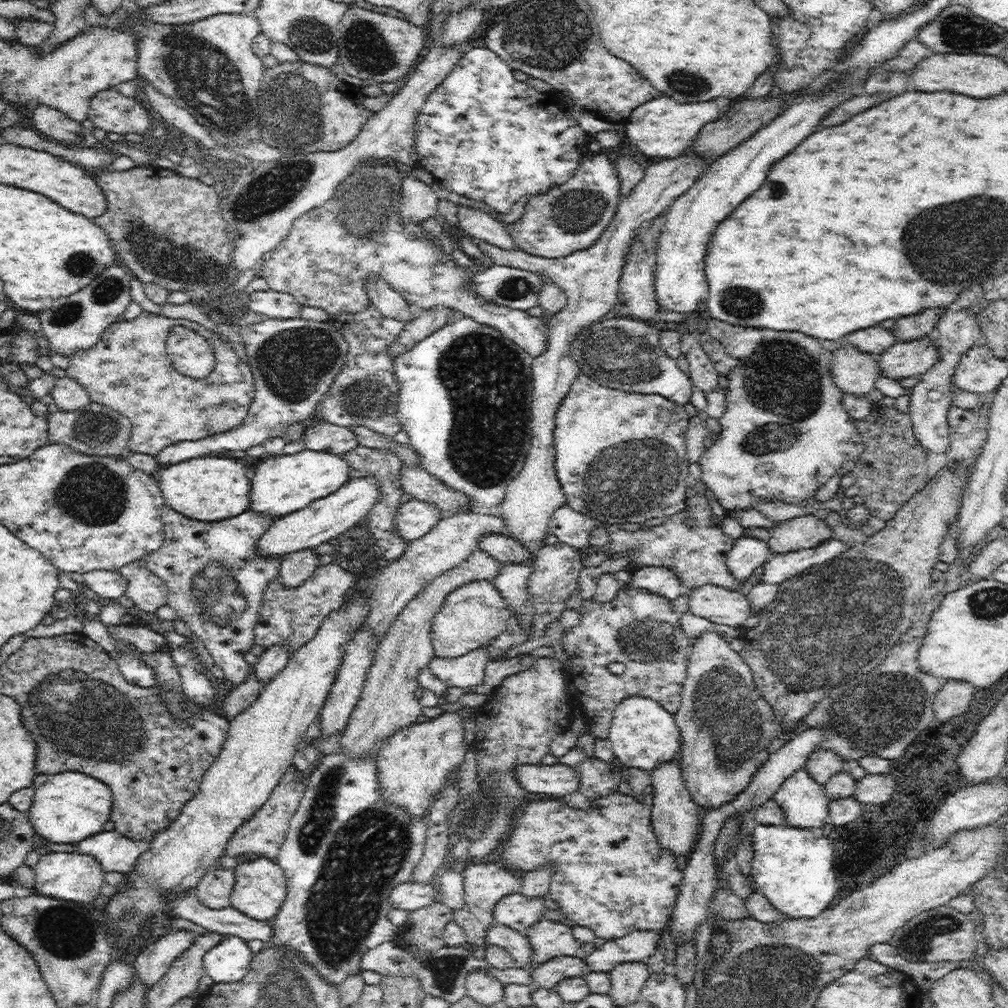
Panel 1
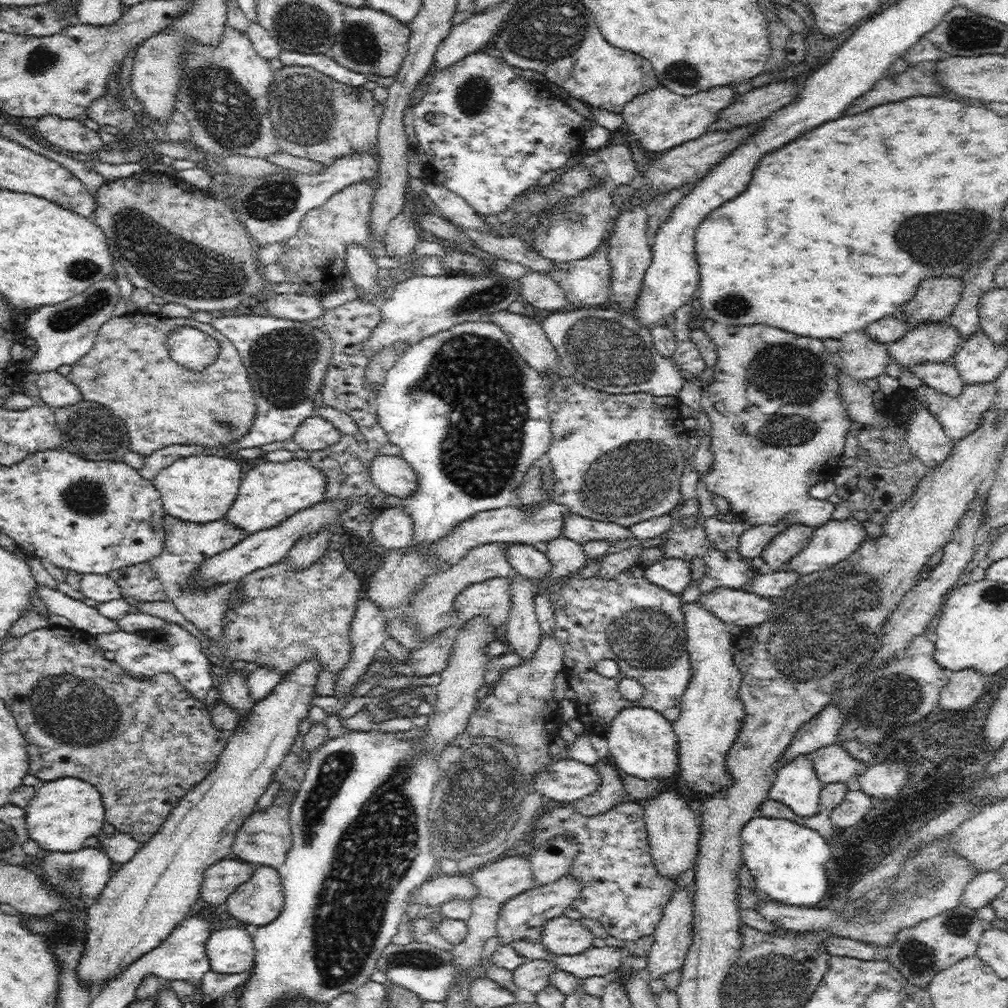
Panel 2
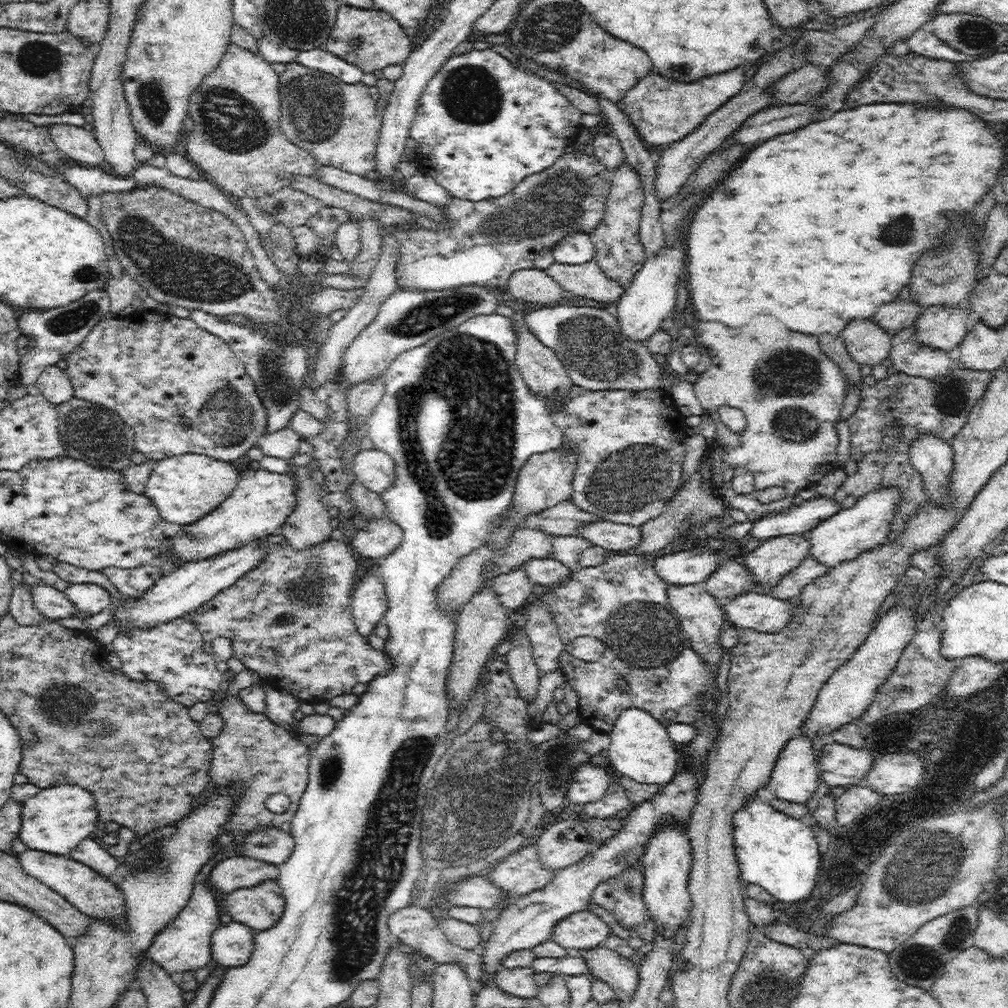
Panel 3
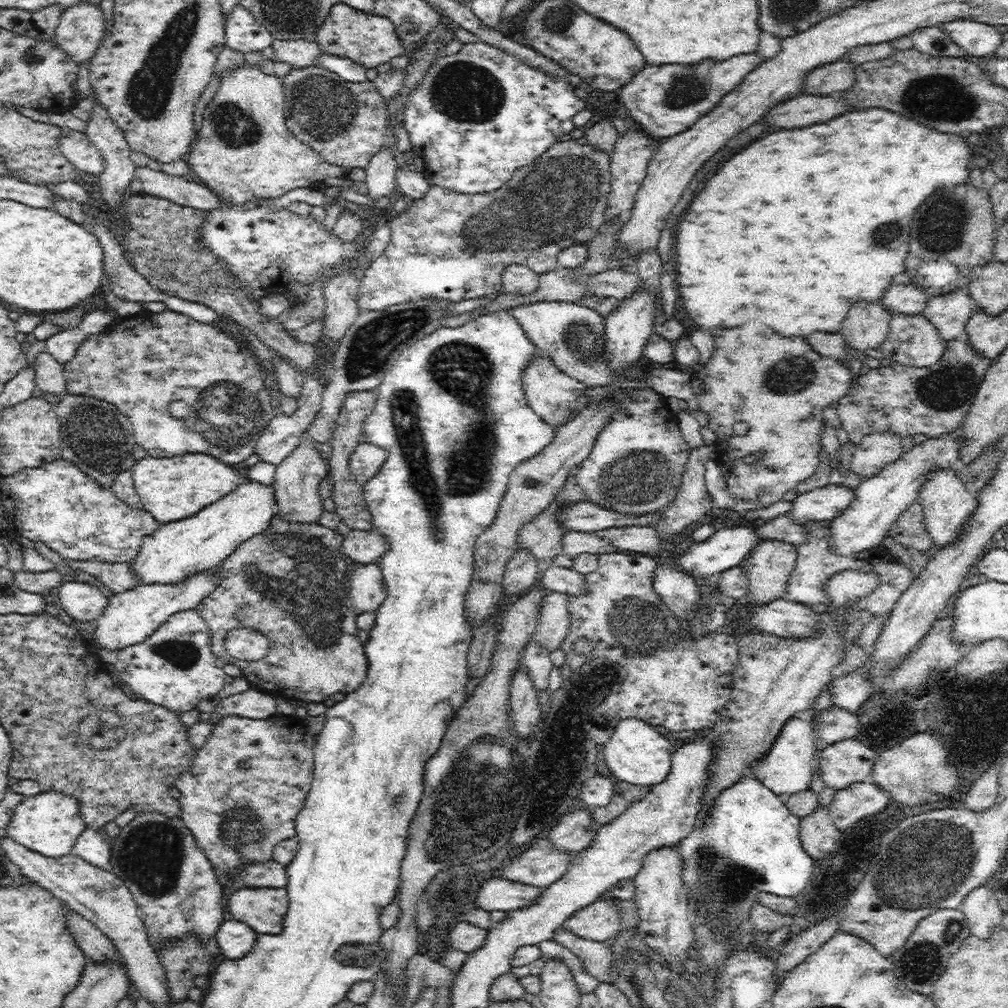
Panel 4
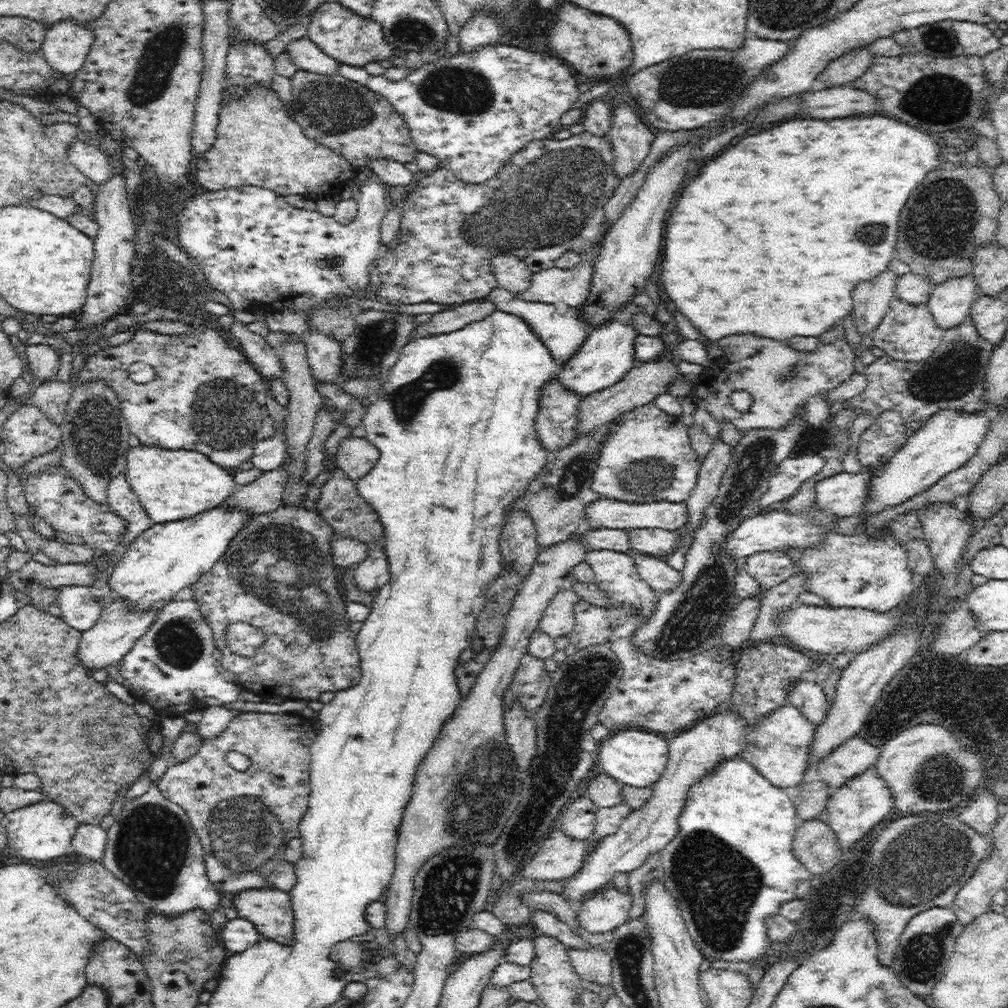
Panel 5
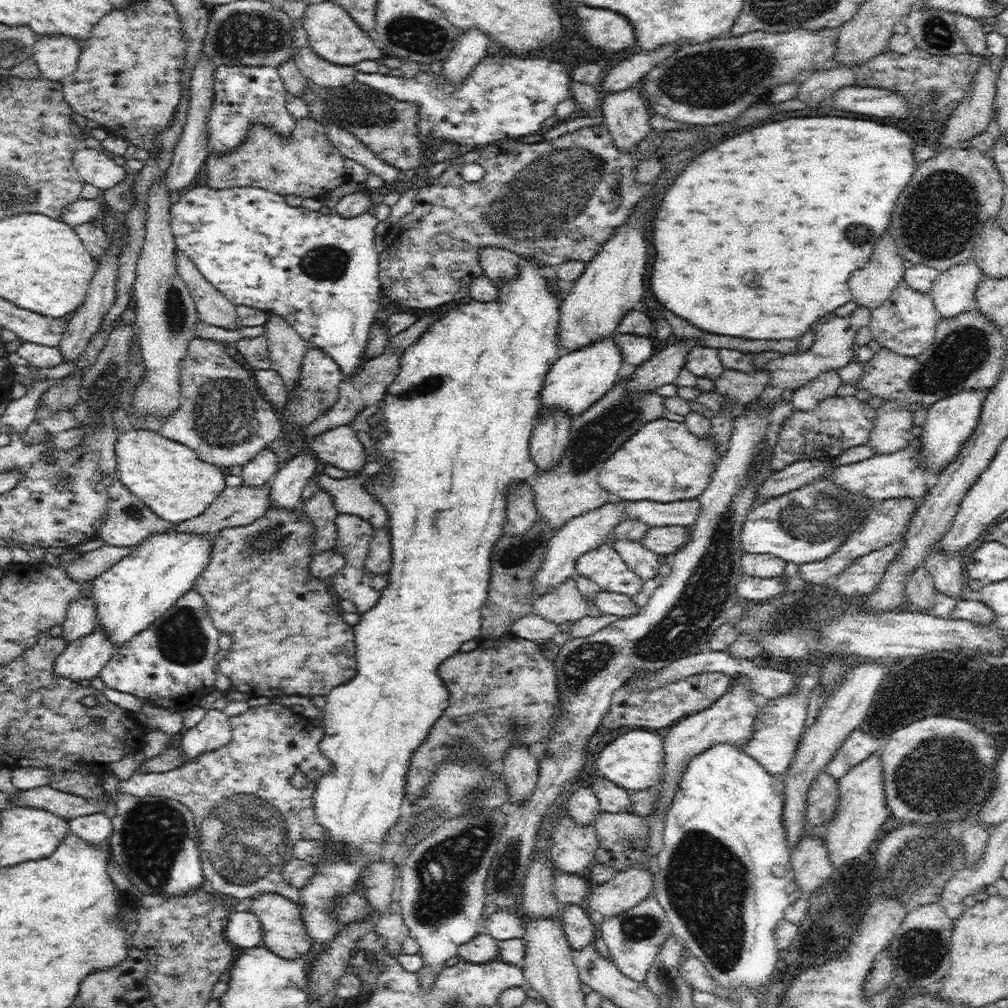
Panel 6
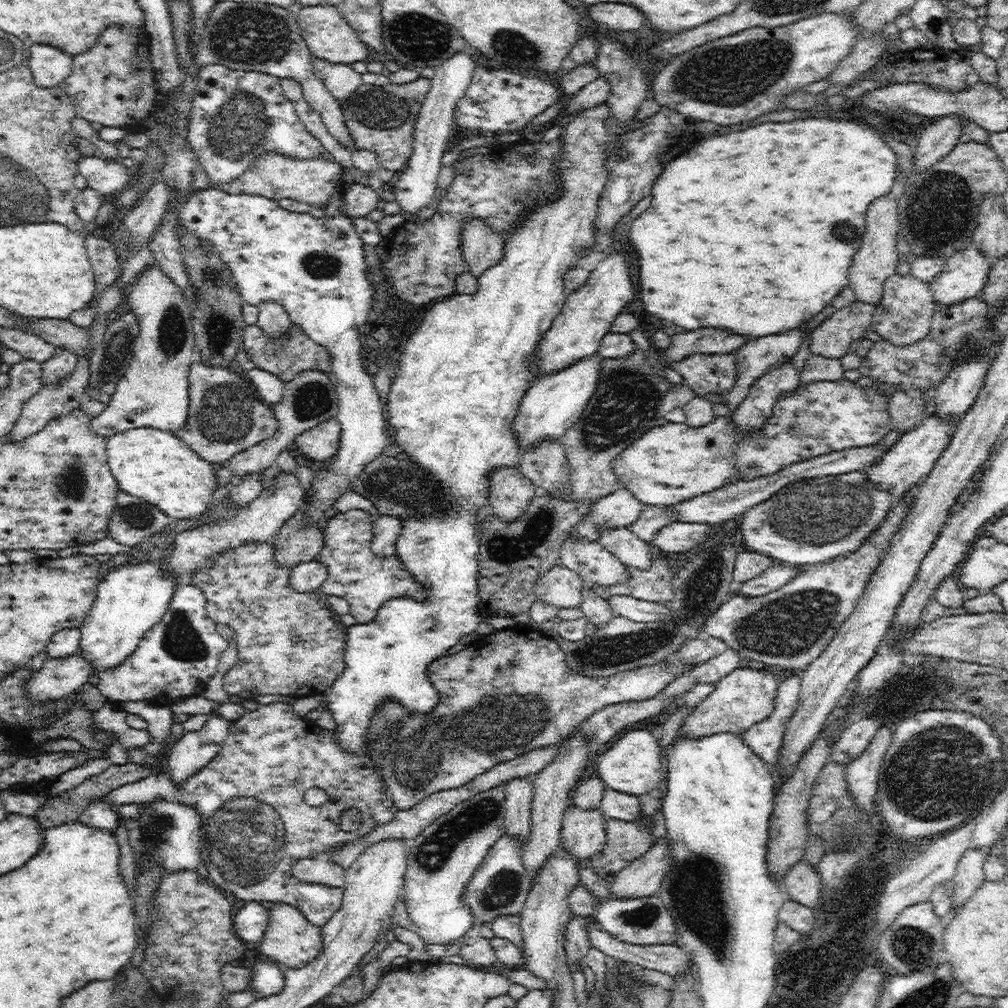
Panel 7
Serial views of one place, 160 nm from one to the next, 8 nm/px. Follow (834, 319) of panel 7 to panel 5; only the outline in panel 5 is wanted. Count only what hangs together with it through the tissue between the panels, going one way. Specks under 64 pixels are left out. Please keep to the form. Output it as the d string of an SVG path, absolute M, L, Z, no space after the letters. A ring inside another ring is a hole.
M730 334L726 338L716 341L721 350L721 356L703 368L702 373L692 383L691 397L698 407L706 409L719 423L730 422L744 435L753 429L784 429L804 409L806 402L817 395L827 395L831 391L842 390L847 386L847 380L854 374L854 359L858 357L852 346L843 337L842 340L833 341L818 346L818 350L794 350L788 346L786 340L772 340L754 334ZM736 390L747 390L754 403L747 412L738 412L730 402L730 396Z

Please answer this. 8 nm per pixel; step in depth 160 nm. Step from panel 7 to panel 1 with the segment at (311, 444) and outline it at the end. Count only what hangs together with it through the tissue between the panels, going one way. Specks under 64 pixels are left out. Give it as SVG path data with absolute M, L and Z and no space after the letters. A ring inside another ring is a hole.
M403 464L400 487L402 492L411 494L416 500L434 503L445 515L471 511L468 507L468 495L444 485L418 465Z

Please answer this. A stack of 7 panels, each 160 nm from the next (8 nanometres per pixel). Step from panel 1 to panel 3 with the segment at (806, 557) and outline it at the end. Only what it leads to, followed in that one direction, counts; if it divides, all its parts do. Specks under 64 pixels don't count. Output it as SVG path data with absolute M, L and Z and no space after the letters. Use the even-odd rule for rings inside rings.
M878 486L878 490L872 490L864 496L860 496L854 506L840 509L836 514L807 533L811 545L809 554L831 569L838 566L842 561L856 558L866 550L888 544L893 514L900 501L901 494L893 486Z

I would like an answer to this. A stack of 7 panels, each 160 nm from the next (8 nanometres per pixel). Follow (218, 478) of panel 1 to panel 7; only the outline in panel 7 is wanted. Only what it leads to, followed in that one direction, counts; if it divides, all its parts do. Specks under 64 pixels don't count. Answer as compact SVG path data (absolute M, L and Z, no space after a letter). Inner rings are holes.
M143 427L109 437L107 460L120 490L156 505L172 520L199 516L216 492L216 475L211 464L172 432Z

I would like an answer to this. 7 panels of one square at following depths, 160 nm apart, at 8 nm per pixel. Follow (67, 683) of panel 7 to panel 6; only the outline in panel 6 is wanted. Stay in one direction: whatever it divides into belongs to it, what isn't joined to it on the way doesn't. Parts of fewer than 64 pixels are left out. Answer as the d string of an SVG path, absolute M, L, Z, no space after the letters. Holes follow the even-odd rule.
M97 627L90 634L67 644L64 652L54 660L55 676L88 683L99 677L108 660L118 650L108 633Z

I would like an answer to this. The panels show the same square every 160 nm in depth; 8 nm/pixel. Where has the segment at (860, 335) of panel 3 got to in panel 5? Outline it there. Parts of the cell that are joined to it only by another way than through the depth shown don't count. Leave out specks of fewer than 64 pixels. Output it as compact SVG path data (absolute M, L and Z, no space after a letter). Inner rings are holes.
M886 268L876 280L864 282L852 292L854 312L852 322L860 335L871 335L888 312L895 294L895 282L898 276Z

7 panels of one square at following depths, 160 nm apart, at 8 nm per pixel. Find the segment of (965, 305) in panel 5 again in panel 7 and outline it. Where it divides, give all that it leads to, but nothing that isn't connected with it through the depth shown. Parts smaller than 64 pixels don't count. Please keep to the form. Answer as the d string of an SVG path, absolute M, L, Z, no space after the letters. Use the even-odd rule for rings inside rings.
M975 244L955 252L940 274L929 282L935 302L948 306L966 298L979 298L992 262Z

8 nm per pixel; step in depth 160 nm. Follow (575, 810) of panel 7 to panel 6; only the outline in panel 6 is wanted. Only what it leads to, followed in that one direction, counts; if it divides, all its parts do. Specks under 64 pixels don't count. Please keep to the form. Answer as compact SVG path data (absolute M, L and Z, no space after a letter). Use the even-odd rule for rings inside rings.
M564 813L553 828L549 857L557 873L585 875L595 862L598 847L595 825L582 826Z

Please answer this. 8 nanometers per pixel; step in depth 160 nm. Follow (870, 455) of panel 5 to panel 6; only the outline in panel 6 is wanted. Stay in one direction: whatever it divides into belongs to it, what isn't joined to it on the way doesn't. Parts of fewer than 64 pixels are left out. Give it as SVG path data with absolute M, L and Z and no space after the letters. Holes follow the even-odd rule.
M898 400L883 402L876 409L876 426L870 434L868 445L878 454L890 454L900 448L906 448L914 440L912 427L914 411Z

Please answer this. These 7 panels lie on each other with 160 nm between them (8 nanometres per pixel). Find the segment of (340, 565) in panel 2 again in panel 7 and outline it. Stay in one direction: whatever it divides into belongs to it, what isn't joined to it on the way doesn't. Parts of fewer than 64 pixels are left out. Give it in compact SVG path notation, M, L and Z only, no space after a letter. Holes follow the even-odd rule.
M272 541L245 542L226 552L215 554L204 570L191 574L191 584L202 589L206 597L206 612L216 624L227 624L236 633L237 661L223 677L223 688L231 696L244 700L260 694L280 694L296 698L311 697L329 689L344 673L346 634L334 621L328 605L320 603L314 592L300 593L288 583L292 567L278 565Z

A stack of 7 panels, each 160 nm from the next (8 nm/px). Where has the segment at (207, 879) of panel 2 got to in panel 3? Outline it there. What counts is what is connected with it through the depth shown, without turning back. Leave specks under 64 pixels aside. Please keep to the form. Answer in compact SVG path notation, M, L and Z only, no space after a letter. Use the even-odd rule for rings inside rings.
M237 854L216 864L208 878L218 893L229 894L258 886L268 879L278 880L278 874L278 866L274 864Z

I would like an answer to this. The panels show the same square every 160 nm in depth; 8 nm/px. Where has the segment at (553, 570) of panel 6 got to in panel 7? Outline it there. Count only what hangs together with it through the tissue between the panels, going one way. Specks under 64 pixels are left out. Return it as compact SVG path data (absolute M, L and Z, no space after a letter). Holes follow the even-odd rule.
M624 487L612 491L593 502L588 514L572 528L572 537L582 541L598 541L599 529L616 529L629 527L637 521L643 511L644 504Z

